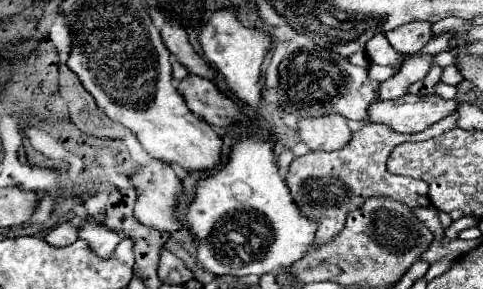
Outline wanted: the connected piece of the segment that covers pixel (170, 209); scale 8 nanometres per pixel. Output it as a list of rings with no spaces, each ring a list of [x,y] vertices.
[[[150,159],[146,165],[142,165],[138,171],[130,175],[130,183],[136,191],[134,215],[140,223],[156,227],[160,231],[176,231],[178,227],[182,227],[182,223],[174,219],[174,205],[182,193],[182,185],[180,185],[180,177],[168,163]]]

